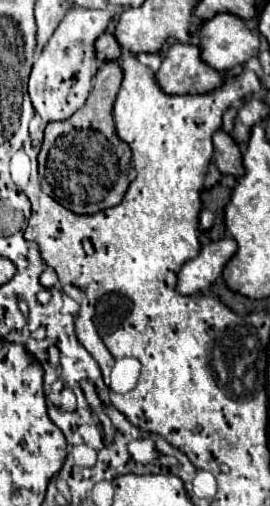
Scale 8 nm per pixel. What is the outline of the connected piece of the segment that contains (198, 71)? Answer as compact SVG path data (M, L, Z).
M175 42L163 54L155 82L165 94L203 94L215 90L223 82L223 76L199 58L195 44Z

